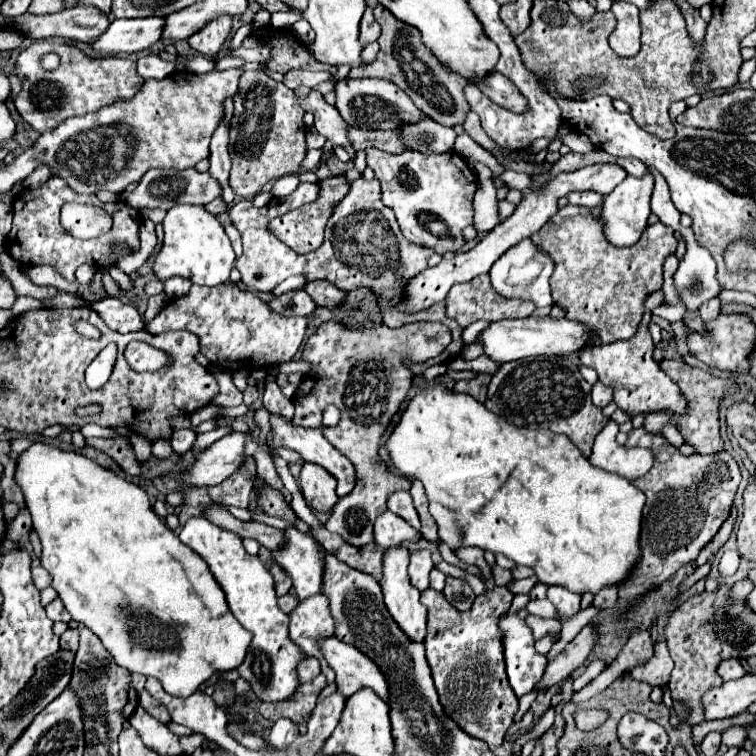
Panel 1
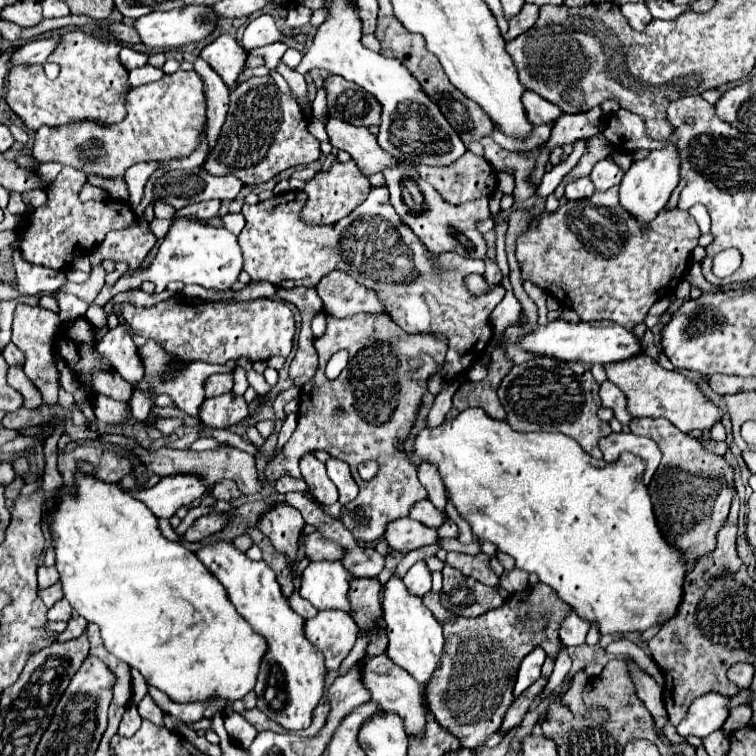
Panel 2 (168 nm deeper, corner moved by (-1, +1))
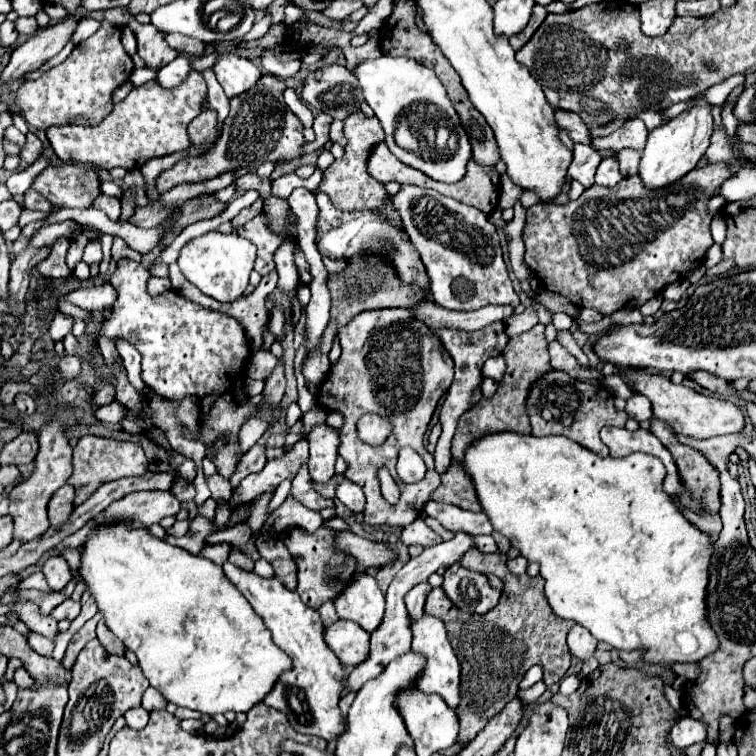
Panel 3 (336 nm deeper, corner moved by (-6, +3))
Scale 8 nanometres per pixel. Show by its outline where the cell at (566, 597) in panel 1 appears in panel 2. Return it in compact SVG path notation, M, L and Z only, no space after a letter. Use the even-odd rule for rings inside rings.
M570 610L568 616L564 616L560 622L560 640L566 646L578 646L584 642L588 628L590 624L584 618L580 618L574 610Z

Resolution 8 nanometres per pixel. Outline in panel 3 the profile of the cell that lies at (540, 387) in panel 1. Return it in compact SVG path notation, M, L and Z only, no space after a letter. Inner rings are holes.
M545 374L531 390L529 400L527 400L527 410L531 418L531 428L535 436L567 436L573 442L581 444L583 448L599 454L599 456L609 456L609 448L601 442L599 430L603 426L617 426L623 428L627 422L627 412L617 410L613 406L613 396L609 394L607 388L603 386L593 386L587 382L571 382L571 384L551 384L553 374Z

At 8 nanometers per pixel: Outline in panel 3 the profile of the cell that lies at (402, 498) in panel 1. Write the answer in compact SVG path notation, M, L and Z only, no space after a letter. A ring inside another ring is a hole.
M433 500L425 504L425 512L451 532L467 532L471 536L493 532L493 526L491 526L487 514L483 514L483 512L467 512L459 506L439 504Z

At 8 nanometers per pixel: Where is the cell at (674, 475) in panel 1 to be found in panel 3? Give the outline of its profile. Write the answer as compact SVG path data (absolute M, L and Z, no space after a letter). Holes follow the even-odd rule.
M651 418L651 432L653 432L653 434L663 442L663 446L673 454L673 458L675 458L675 462L677 462L677 466L679 466L679 474L681 474L681 478L683 478L683 484L693 492L693 496L695 496L697 500L703 502L703 506L707 508L709 514L705 514L705 516L691 514L691 510L683 510L683 506L681 506L679 500L675 498L677 506L681 508L681 512L683 512L691 522L695 522L695 526L699 526L703 532L707 532L711 538L715 538L715 536L719 534L719 530L721 530L721 522L719 522L719 472L703 458L703 454L699 454L697 450L691 450L689 446L679 444L677 438L675 438L675 434L673 434L673 430L671 430L671 426L667 426L665 422L661 422L661 420L657 420L657 418Z

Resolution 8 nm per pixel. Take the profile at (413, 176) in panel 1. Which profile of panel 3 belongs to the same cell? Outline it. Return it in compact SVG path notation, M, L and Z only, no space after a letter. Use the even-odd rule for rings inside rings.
M401 186L399 194L393 196L393 206L399 210L403 218L403 226L409 234L409 240L417 248L427 274L431 278L431 292L439 306L447 310L475 310L487 304L511 304L519 306L519 296L515 294L507 266L501 256L497 228L489 222L487 214L457 200L445 198L435 190L423 190L419 186Z

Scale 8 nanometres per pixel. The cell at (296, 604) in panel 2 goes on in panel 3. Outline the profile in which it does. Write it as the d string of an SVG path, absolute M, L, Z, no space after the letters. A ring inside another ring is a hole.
M325 602L325 604L319 608L319 614L321 614L321 618L323 618L323 622L325 622L327 626L331 626L331 624L335 624L335 622L339 620L333 602Z

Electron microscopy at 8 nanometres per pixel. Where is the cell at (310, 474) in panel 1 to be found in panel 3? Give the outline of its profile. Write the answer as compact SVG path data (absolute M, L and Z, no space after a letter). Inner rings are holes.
M327 424L313 426L307 434L309 442L309 470L317 484L325 484L335 474L335 460L339 454L339 432Z

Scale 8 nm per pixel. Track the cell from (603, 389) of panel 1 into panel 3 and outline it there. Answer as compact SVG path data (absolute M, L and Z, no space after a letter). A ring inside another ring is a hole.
M633 394L633 398L627 400L625 412L629 414L629 418L633 416L637 422L643 422L643 420L651 420L653 418L651 402L643 394Z

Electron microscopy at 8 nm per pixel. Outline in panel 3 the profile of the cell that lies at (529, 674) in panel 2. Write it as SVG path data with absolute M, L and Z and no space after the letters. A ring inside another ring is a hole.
M533 666L533 668L529 668L529 670L525 672L523 680L519 682L519 688L529 688L529 686L533 686L535 682L539 682L541 678L543 678L543 670L541 670L539 666Z

